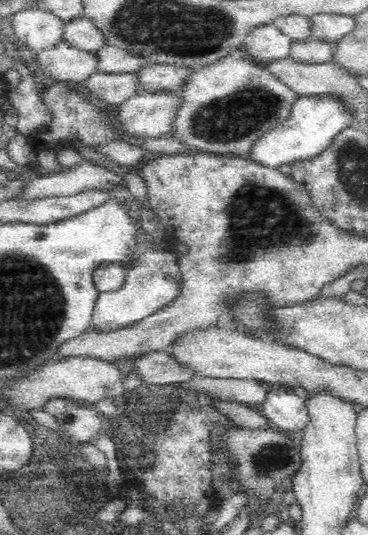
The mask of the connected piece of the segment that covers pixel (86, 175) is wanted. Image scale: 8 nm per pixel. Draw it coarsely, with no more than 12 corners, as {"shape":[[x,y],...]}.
{"shape":[[84,163],[28,178],[24,199],[106,192],[124,178]]}

